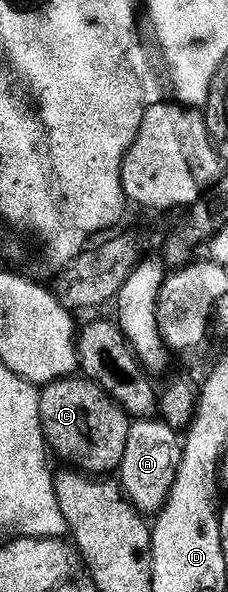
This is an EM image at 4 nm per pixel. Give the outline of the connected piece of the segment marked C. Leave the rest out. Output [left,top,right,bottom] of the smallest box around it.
[38,375,130,475]

